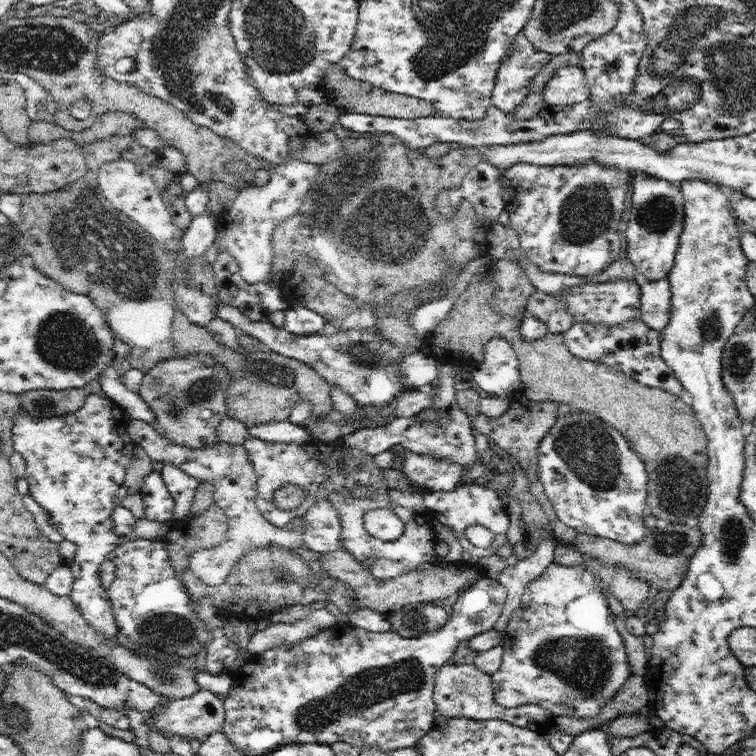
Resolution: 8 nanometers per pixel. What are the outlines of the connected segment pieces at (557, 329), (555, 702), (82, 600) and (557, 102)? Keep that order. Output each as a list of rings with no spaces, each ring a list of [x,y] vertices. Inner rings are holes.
[[[539,288],[528,296],[527,310],[547,324],[547,332],[552,334],[563,334],[575,323],[575,318],[560,297],[542,292]]]
[[[587,554],[583,555],[586,560],[584,566],[568,567],[559,563],[550,563],[542,574],[539,574],[532,582],[528,582],[525,586],[525,594],[521,599],[521,608],[518,613],[513,615],[511,622],[507,628],[507,633],[503,637],[503,658],[501,665],[497,672],[491,676],[493,681],[493,688],[495,691],[495,701],[502,707],[516,707],[524,704],[537,704],[546,710],[549,710],[554,717],[557,716],[575,716],[578,718],[590,718],[590,716],[598,716],[600,710],[622,690],[626,680],[631,676],[630,667],[628,667],[628,658],[625,652],[624,642],[621,638],[621,634],[617,630],[615,624],[615,615],[613,615],[608,605],[608,598],[604,595],[600,585],[596,583],[594,576],[598,574],[600,567],[602,566],[597,558],[591,558]]]
[[[89,394],[82,408],[68,417],[61,415],[51,418],[33,418],[20,410],[12,426],[12,442],[16,452],[26,460],[25,478],[29,484],[29,495],[48,513],[50,525],[58,529],[64,539],[77,546],[74,560],[69,564],[73,572],[73,583],[69,597],[80,609],[80,613],[94,630],[104,639],[114,639],[118,632],[114,611],[107,593],[102,587],[99,568],[108,555],[120,544],[120,536],[113,531],[112,511],[119,504],[116,492],[123,486],[128,465],[132,460],[132,450],[136,444],[128,434],[126,420],[121,421],[122,408],[110,397]]]
[[[562,66],[547,81],[543,88],[543,99],[548,106],[568,106],[584,102],[590,89],[582,67]]]

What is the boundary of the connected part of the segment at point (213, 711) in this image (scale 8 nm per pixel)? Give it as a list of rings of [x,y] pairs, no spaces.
[[[201,689],[194,696],[172,700],[158,716],[144,714],[144,722],[161,734],[189,735],[203,741],[222,730],[226,716],[224,699]]]

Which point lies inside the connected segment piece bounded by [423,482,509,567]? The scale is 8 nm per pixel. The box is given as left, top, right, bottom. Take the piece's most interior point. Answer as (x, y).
(468, 504)

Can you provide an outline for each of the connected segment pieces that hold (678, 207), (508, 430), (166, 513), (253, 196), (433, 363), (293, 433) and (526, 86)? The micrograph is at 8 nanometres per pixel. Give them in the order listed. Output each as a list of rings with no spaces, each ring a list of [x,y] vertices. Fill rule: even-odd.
[[[637,172],[632,184],[632,208],[624,237],[627,240],[625,256],[636,267],[638,277],[644,281],[667,279],[673,270],[684,224],[685,205],[679,184]]]
[[[520,396],[520,398],[516,398],[516,400],[511,400],[510,408],[508,408],[502,416],[492,418],[485,416],[484,414],[479,414],[473,418],[473,426],[478,432],[482,432],[484,436],[487,436],[492,445],[496,444],[502,448],[502,450],[505,450],[510,454],[510,456],[516,458],[531,482],[530,490],[532,491],[532,494],[536,497],[536,500],[542,505],[544,512],[548,515],[555,538],[560,540],[562,544],[570,544],[576,538],[578,532],[575,528],[566,526],[557,517],[550,499],[546,496],[543,484],[539,477],[538,447],[540,446],[540,441],[544,438],[544,435],[548,434],[550,428],[552,428],[557,421],[558,407],[559,403],[556,401],[547,400],[536,402],[526,398],[526,396]]]
[[[153,468],[152,472],[145,478],[139,493],[145,506],[145,518],[156,520],[159,523],[173,518],[174,499],[170,495],[170,491],[166,489],[161,471]]]
[[[288,157],[271,173],[269,182],[264,186],[252,184],[246,188],[240,188],[236,199],[230,203],[230,211],[220,215],[215,241],[206,250],[203,259],[212,265],[215,263],[218,252],[225,250],[238,261],[240,275],[246,282],[254,284],[267,281],[273,266],[271,240],[274,229],[286,218],[296,216],[304,204],[305,197],[311,194],[311,186],[318,176],[320,176],[320,166]]]
[[[426,350],[409,354],[400,364],[400,380],[404,388],[416,388],[438,378],[439,362]]]
[[[289,419],[255,424],[248,427],[248,432],[268,442],[304,442],[310,437],[302,425],[292,424]]]
[[[523,31],[518,32],[509,52],[500,63],[491,104],[506,114],[515,112],[532,92],[530,89],[534,76],[552,57],[550,53],[536,50]]]

